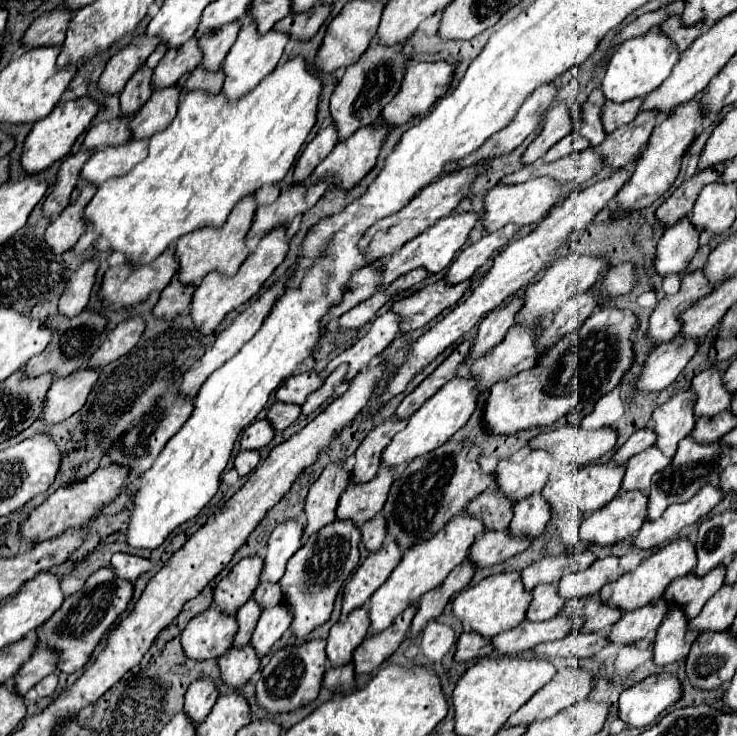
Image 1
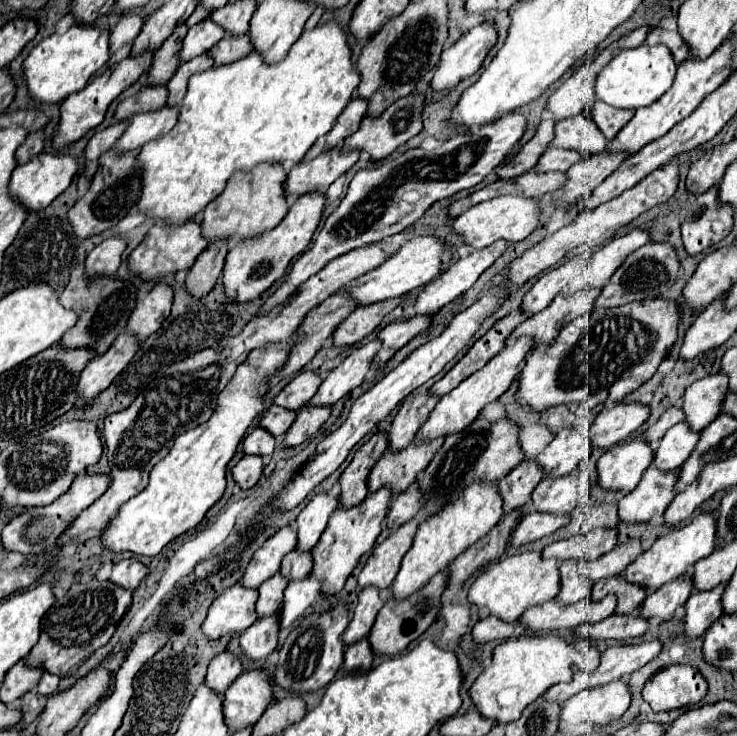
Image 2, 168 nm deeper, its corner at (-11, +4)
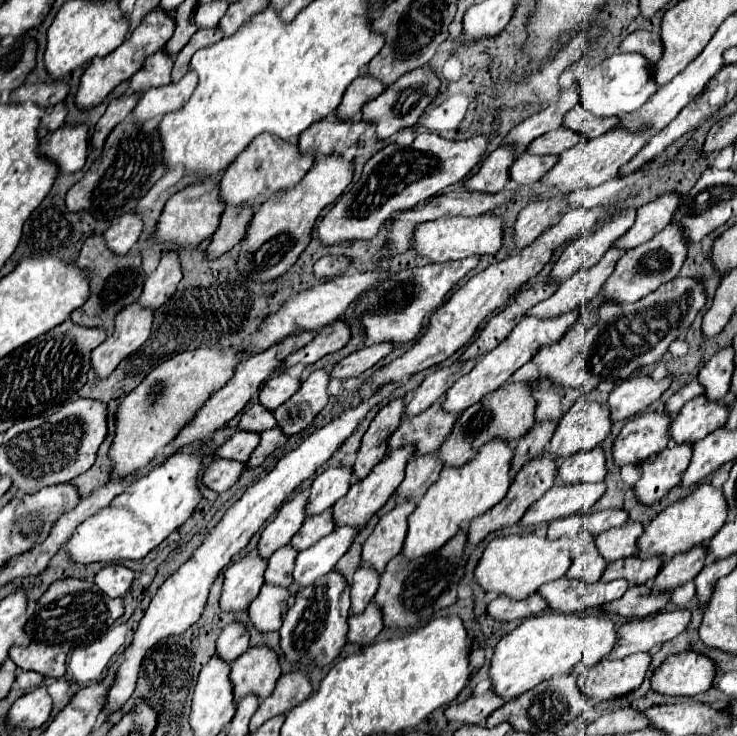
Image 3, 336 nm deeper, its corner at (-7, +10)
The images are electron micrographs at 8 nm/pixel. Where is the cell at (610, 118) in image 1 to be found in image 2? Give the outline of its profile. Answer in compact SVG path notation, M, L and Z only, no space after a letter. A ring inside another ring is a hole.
M595 101L591 115L593 115L593 121L597 123L597 127L607 137L607 141L613 141L613 137L625 127L625 123L631 121L635 111L615 111L615 107L607 107L607 103Z

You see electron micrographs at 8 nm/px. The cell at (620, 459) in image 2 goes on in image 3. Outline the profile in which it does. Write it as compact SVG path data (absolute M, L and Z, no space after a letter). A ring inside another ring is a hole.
M651 411L631 417L615 439L613 459L619 467L629 463L641 463L651 455L663 451L667 441L667 425L671 425L671 417L665 411Z

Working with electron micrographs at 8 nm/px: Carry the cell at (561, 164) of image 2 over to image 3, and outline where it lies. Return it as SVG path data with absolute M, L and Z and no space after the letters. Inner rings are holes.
M523 153L509 169L509 177L519 185L535 185L553 165L557 163L555 155L529 155Z

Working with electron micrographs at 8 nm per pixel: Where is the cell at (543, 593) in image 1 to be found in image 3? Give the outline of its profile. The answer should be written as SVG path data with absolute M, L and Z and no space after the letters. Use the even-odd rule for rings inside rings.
M581 531L573 543L571 567L567 571L567 577L595 583L601 579L605 567L607 567L607 561L603 561L603 557L599 557L599 553L595 549L595 537L587 531Z

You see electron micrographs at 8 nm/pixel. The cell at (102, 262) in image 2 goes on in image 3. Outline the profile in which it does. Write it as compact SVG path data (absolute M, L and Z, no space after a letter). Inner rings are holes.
M131 211L131 213L125 213L123 217L117 219L117 223L113 223L103 235L105 235L105 241L107 241L107 247L117 253L117 255L125 255L139 239L141 231L143 231L143 219Z

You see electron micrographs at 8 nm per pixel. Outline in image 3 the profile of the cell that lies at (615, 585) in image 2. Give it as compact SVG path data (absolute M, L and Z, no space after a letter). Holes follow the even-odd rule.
M625 557L619 559L615 563L609 563L601 581L613 581L613 579L627 579L631 585L641 585L647 581L653 581L655 575L659 573L663 561L655 561L655 557L651 557L651 561L639 561L639 557Z

